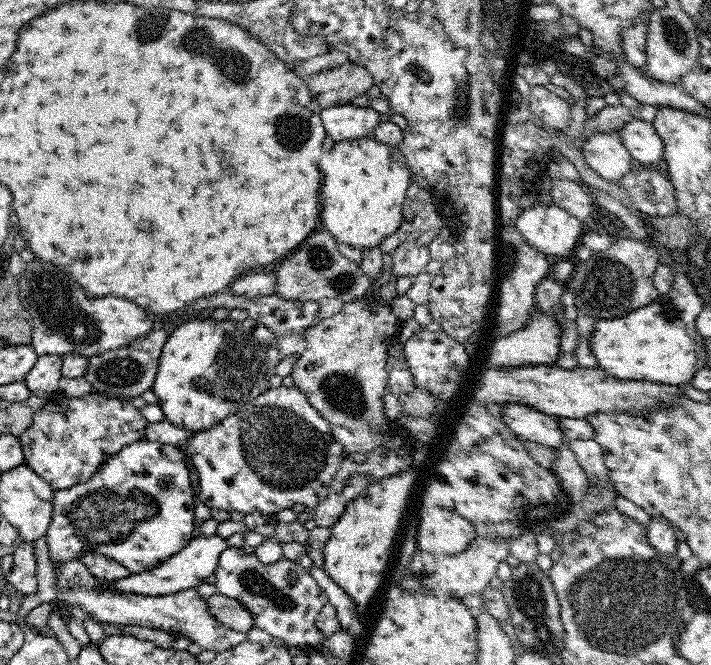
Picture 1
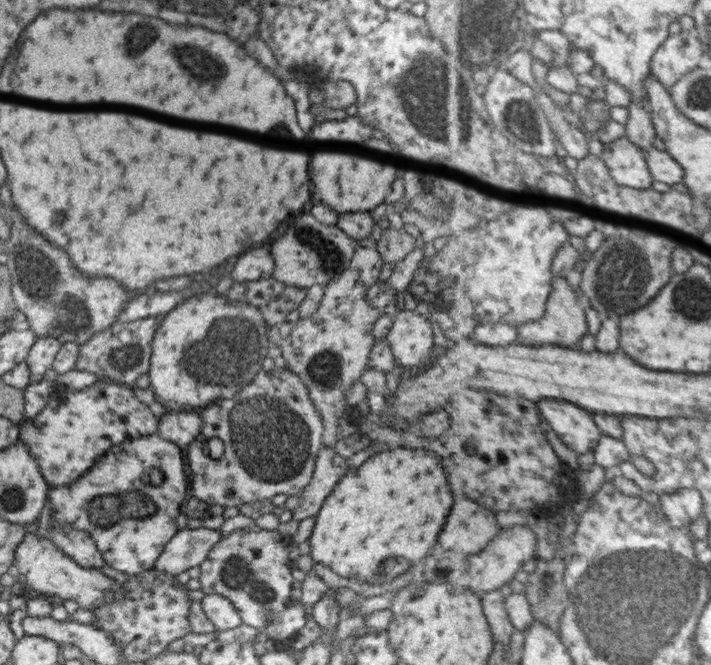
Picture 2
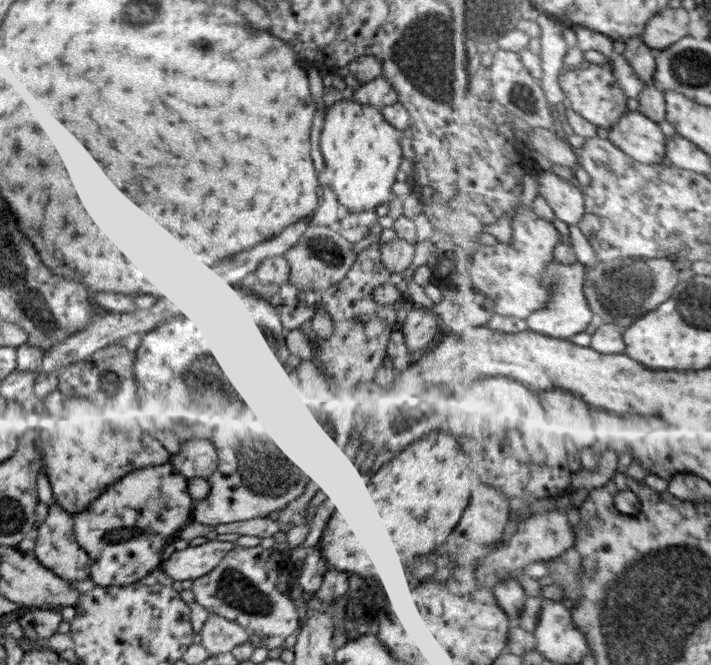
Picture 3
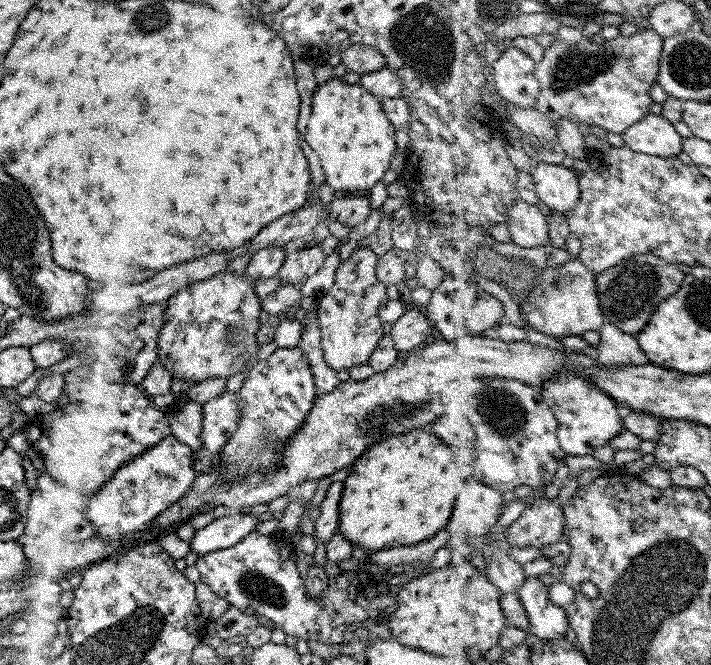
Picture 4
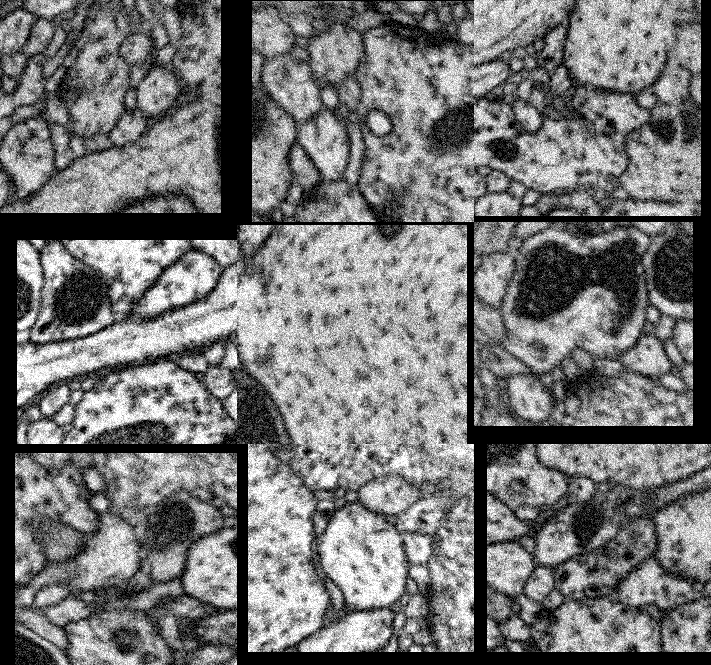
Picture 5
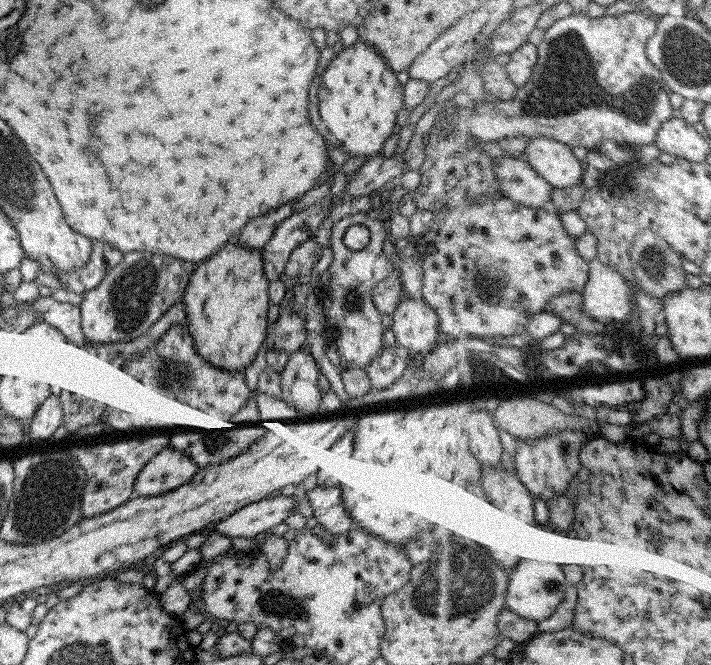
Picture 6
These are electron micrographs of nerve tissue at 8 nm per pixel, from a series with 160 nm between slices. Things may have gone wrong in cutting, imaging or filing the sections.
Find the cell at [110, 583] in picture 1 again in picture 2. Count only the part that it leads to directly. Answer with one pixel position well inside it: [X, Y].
[188, 547]

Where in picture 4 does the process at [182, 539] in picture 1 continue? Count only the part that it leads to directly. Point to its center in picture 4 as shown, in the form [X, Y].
[134, 497]

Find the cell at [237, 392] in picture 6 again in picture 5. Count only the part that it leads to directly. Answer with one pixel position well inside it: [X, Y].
[649, 585]

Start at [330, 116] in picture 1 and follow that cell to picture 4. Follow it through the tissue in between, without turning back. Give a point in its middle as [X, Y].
[385, 84]

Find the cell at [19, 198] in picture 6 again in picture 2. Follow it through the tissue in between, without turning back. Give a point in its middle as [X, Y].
[58, 302]

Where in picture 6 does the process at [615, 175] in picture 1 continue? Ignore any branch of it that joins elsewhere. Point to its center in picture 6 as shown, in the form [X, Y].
[679, 137]

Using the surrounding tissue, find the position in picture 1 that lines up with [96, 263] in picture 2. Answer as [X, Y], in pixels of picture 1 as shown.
[103, 275]

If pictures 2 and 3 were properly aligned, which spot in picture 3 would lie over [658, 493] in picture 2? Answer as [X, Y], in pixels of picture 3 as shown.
[665, 490]

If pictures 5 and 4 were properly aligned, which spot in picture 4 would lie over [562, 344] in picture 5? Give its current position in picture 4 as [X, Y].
[584, 128]

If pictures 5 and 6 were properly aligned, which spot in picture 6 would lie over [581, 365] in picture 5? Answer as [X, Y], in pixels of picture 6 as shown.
[607, 145]

